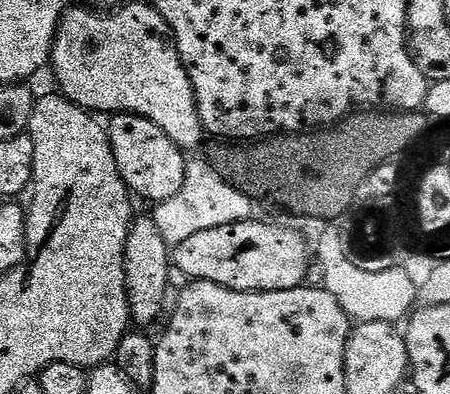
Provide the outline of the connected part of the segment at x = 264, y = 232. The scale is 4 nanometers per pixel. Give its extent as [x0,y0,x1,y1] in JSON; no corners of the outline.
[170,218,308,292]

